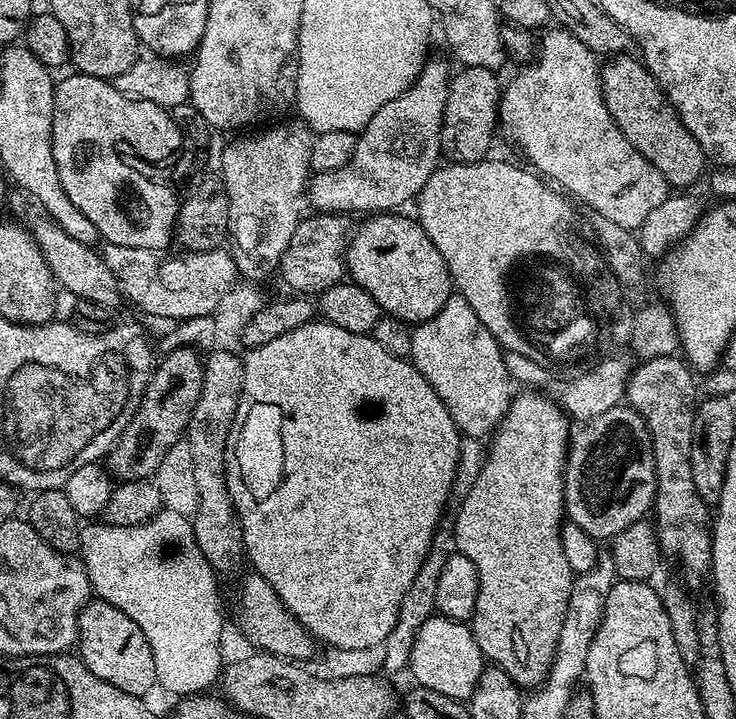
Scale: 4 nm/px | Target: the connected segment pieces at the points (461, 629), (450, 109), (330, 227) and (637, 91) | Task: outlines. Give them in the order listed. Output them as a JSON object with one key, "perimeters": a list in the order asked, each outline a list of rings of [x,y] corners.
{"perimeters":[[[[434,614],[429,620],[422,622],[408,659],[408,668],[416,679],[413,681],[419,687],[446,694],[446,698],[467,702],[474,694],[474,686],[478,686],[478,678],[485,667],[482,650],[474,638],[471,627],[465,621],[451,620]]],[[[480,66],[461,67],[448,83],[446,110],[442,118],[440,147],[449,161],[469,164],[485,159],[492,148],[492,139],[498,136],[498,109],[502,80],[497,73]]],[[[344,214],[305,215],[294,230],[292,243],[281,258],[279,275],[296,294],[319,294],[341,283],[346,276],[346,253],[350,243],[349,217]]],[[[632,54],[611,57],[600,69],[600,89],[606,110],[610,118],[614,118],[618,130],[622,130],[626,142],[655,166],[668,185],[676,190],[688,190],[691,184],[699,182],[706,165],[702,146],[698,146],[690,130],[686,130],[676,113],[676,105],[669,102],[668,95],[654,74],[650,74],[643,59]]]]}

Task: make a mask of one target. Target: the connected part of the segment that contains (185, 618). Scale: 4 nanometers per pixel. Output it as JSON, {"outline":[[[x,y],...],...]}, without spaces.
{"outline":[[[163,509],[157,512],[151,520],[147,520],[145,524],[139,524],[138,526],[114,526],[107,522],[99,523],[85,523],[80,529],[80,550],[78,556],[83,561],[84,568],[88,572],[91,591],[99,599],[110,602],[110,606],[118,606],[118,610],[122,610],[122,614],[134,618],[134,622],[138,622],[138,626],[142,626],[142,634],[146,634],[146,642],[150,642],[150,650],[154,654],[156,682],[161,689],[164,687],[166,691],[173,692],[176,698],[207,693],[211,689],[208,687],[211,684],[215,685],[222,674],[220,639],[224,636],[224,612],[220,609],[220,592],[216,589],[217,573],[212,571],[210,562],[206,562],[202,550],[198,550],[198,542],[194,538],[191,519],[182,514],[174,513],[172,510]]]}

